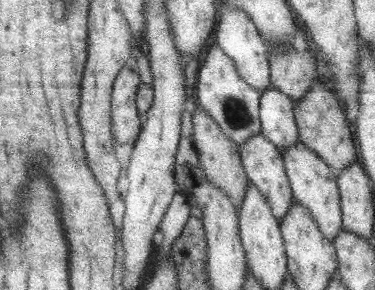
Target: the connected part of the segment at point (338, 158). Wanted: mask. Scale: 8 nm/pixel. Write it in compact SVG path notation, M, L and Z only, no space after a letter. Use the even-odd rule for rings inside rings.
M317 81L307 95L294 105L294 115L298 126L300 141L310 147L334 173L350 167L358 161L358 153L352 139L350 122L346 119L345 109L333 88Z

